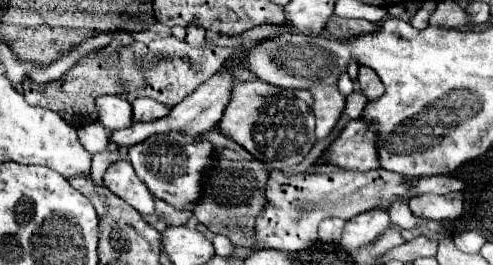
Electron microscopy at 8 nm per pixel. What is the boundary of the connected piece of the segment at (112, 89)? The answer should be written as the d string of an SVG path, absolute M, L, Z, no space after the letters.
M112 41L108 47L100 49L96 55L86 57L80 65L76 65L74 69L68 71L66 77L62 77L60 81L52 83L52 85L36 85L32 81L24 81L24 99L30 105L38 105L38 107L46 107L52 109L54 113L60 113L60 117L64 117L64 121L68 121L72 127L82 127L88 123L96 121L96 107L94 101L100 95L120 95L120 93L128 93L138 89L140 85L144 85L144 75L140 71L140 67L136 65L136 51L132 49L132 45L122 45L120 41Z

